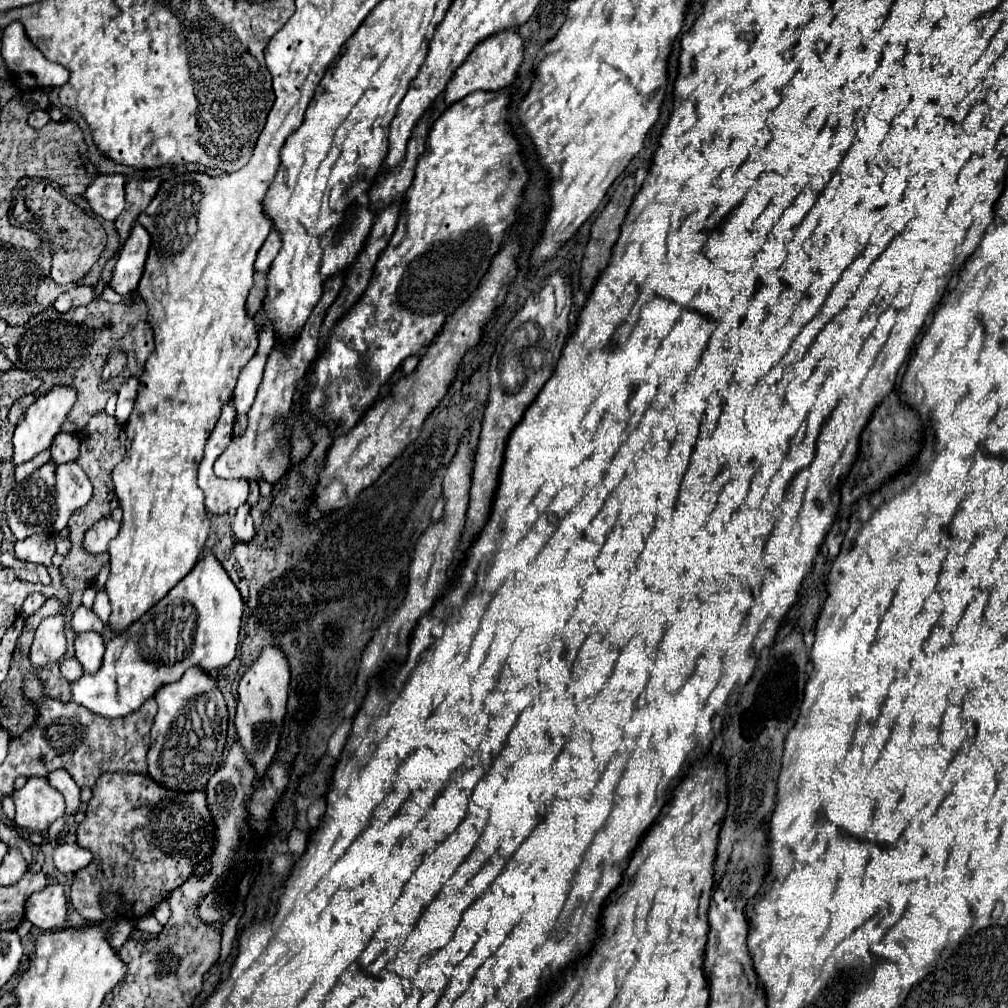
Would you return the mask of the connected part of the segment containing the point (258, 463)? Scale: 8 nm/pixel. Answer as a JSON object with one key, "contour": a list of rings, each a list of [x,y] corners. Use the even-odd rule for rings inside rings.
{"contour":[[[312,314],[308,322],[304,324],[304,330],[300,338],[294,342],[290,350],[282,350],[280,346],[274,346],[262,384],[258,388],[256,400],[248,412],[248,428],[242,436],[234,438],[228,448],[220,454],[220,458],[214,464],[214,474],[226,480],[232,478],[244,478],[244,480],[266,480],[270,484],[276,484],[288,470],[288,448],[284,448],[284,428],[288,420],[288,412],[292,406],[292,398],[296,392],[298,382],[306,376],[312,360],[316,358],[316,346],[318,346],[318,328],[324,320],[324,314]]]}

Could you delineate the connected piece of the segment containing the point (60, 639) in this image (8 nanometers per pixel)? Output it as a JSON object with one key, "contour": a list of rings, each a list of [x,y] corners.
{"contour":[[[62,614],[46,618],[34,636],[30,660],[34,666],[46,666],[58,662],[66,654],[66,634]]]}

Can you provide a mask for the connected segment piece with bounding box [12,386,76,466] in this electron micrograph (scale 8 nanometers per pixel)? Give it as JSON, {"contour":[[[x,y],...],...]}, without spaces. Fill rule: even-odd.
{"contour":[[[56,386],[50,392],[42,394],[34,404],[30,404],[30,408],[22,414],[22,420],[18,420],[16,430],[14,430],[14,456],[12,456],[12,464],[20,466],[28,460],[32,460],[36,454],[40,454],[42,450],[50,448],[54,436],[60,432],[60,426],[64,424],[72,404],[76,402],[76,392],[68,386]]]}

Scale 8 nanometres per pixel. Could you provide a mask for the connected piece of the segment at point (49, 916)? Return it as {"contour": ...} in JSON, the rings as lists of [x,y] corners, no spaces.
{"contour":[[[54,884],[54,886],[46,886],[42,892],[36,892],[28,898],[26,902],[26,920],[30,920],[36,928],[40,930],[60,930],[66,922],[66,908],[68,908],[68,902],[66,902],[66,896],[64,896],[64,888],[60,884]]]}

